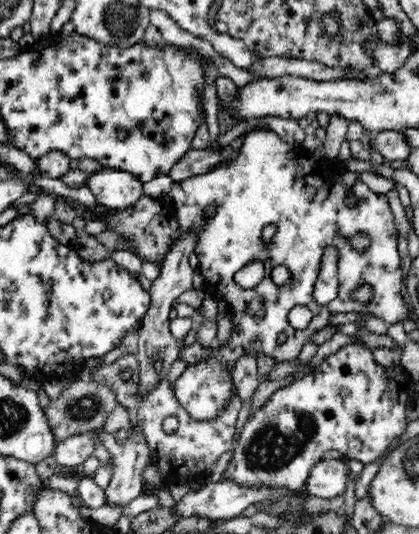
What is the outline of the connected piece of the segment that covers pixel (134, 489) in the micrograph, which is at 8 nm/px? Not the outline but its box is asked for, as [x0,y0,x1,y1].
[100,426,151,507]

